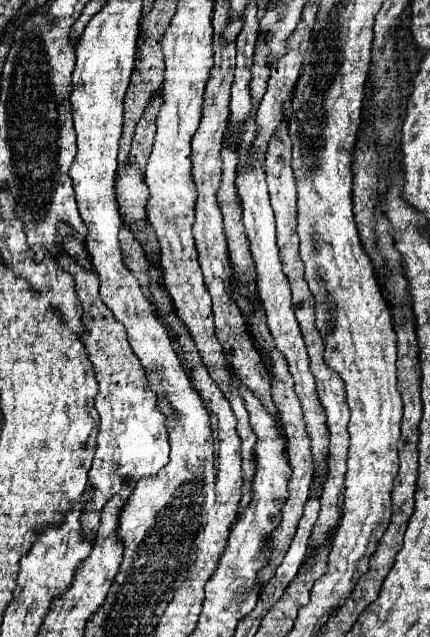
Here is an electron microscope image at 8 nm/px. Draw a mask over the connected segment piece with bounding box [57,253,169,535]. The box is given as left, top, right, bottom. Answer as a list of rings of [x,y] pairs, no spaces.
[[[67,253],[59,255],[59,265],[75,279],[75,293],[83,305],[83,325],[89,333],[81,337],[87,357],[93,363],[93,371],[99,383],[99,393],[95,397],[95,409],[101,417],[97,451],[93,457],[93,467],[89,471],[89,483],[95,487],[91,501],[85,505],[83,529],[89,535],[95,535],[99,529],[101,509],[113,495],[129,497],[135,489],[135,481],[145,475],[155,475],[169,461],[169,437],[163,421],[163,413],[155,409],[155,395],[147,389],[147,379],[143,377],[143,367],[135,357],[123,325],[113,317],[111,309],[103,305],[99,297],[99,279],[95,271],[83,269]]]

